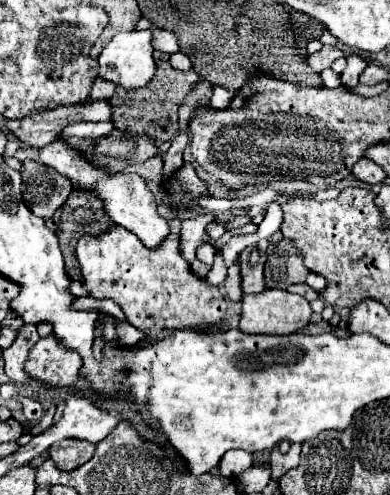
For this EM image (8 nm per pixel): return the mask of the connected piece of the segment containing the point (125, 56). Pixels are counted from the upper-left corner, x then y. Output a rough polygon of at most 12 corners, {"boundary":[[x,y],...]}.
{"boundary":[[152,32],[116,34],[100,54],[98,78],[126,92],[156,72]]}

